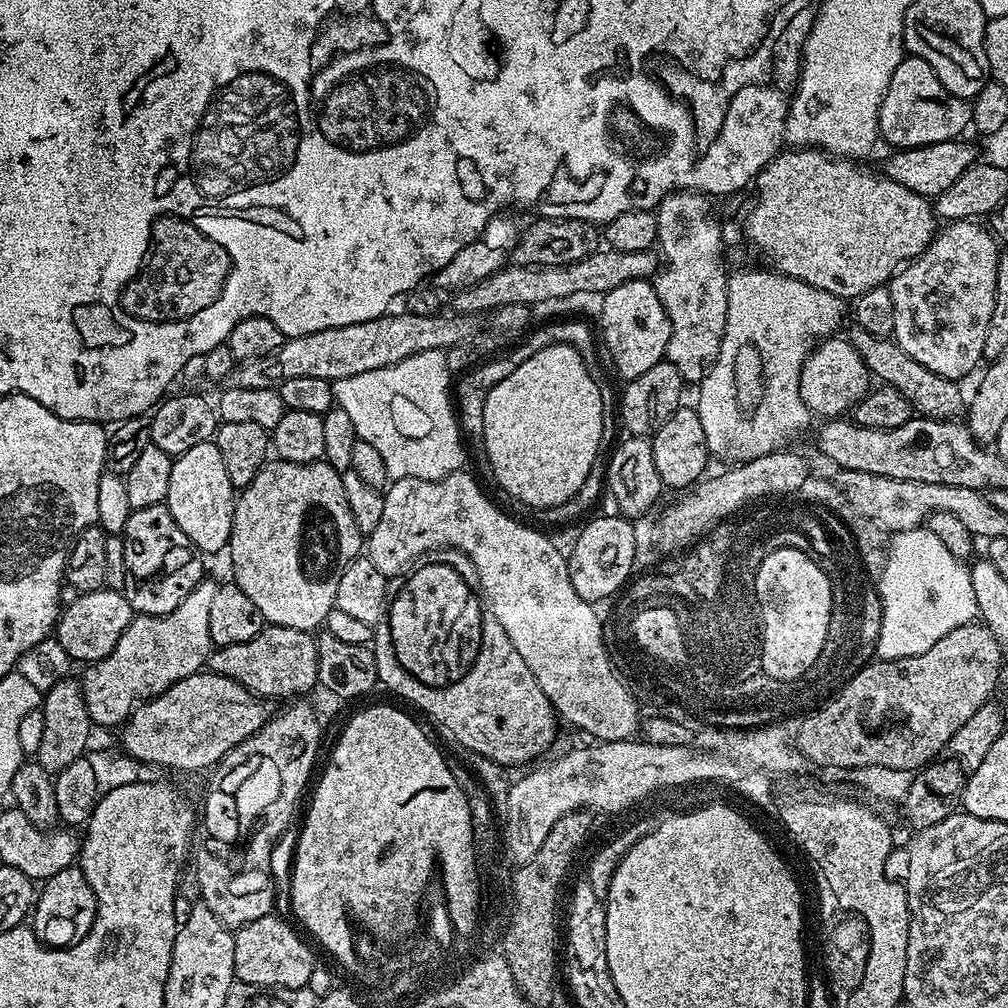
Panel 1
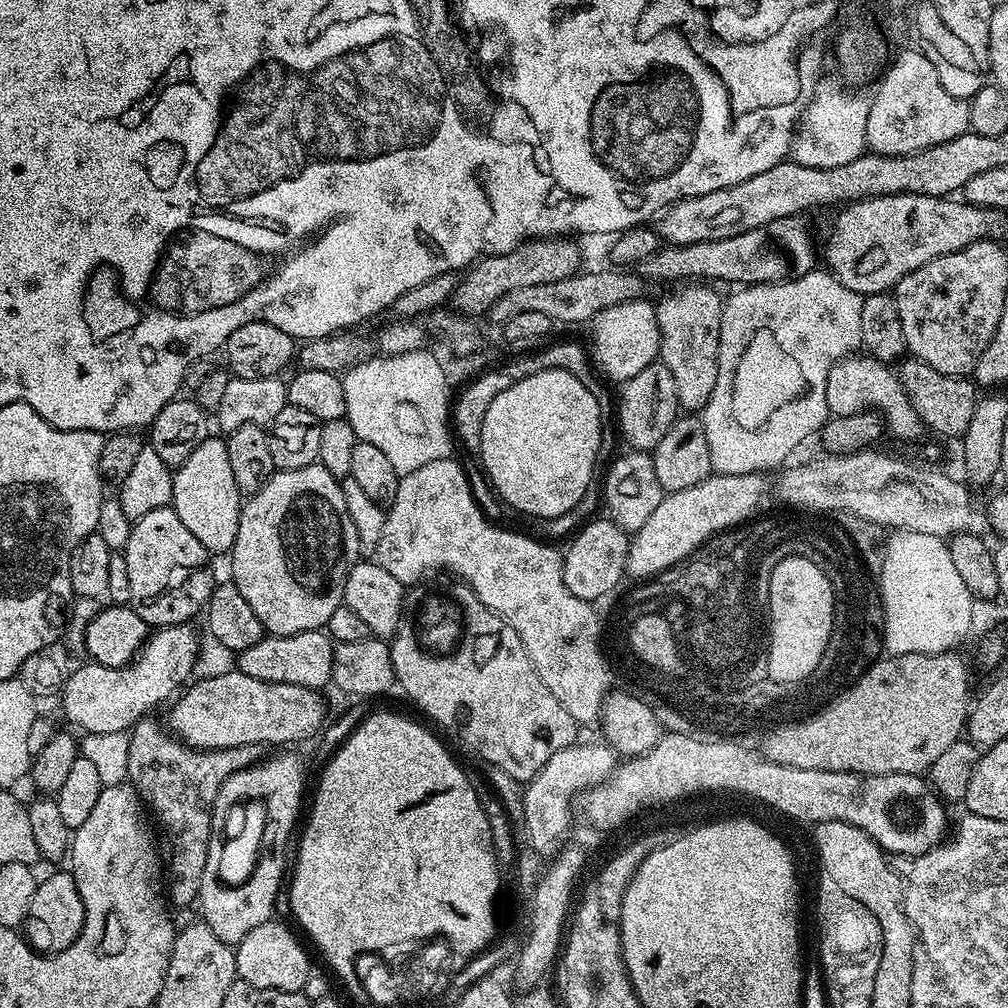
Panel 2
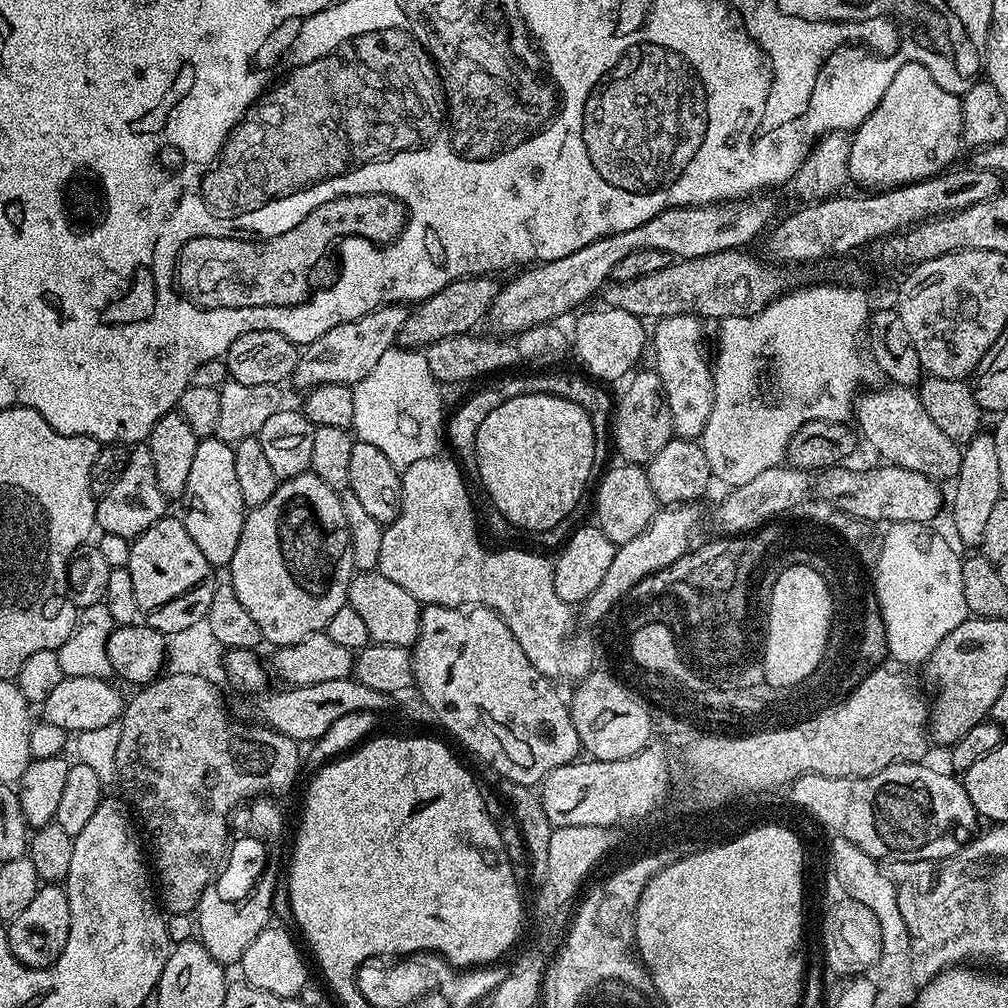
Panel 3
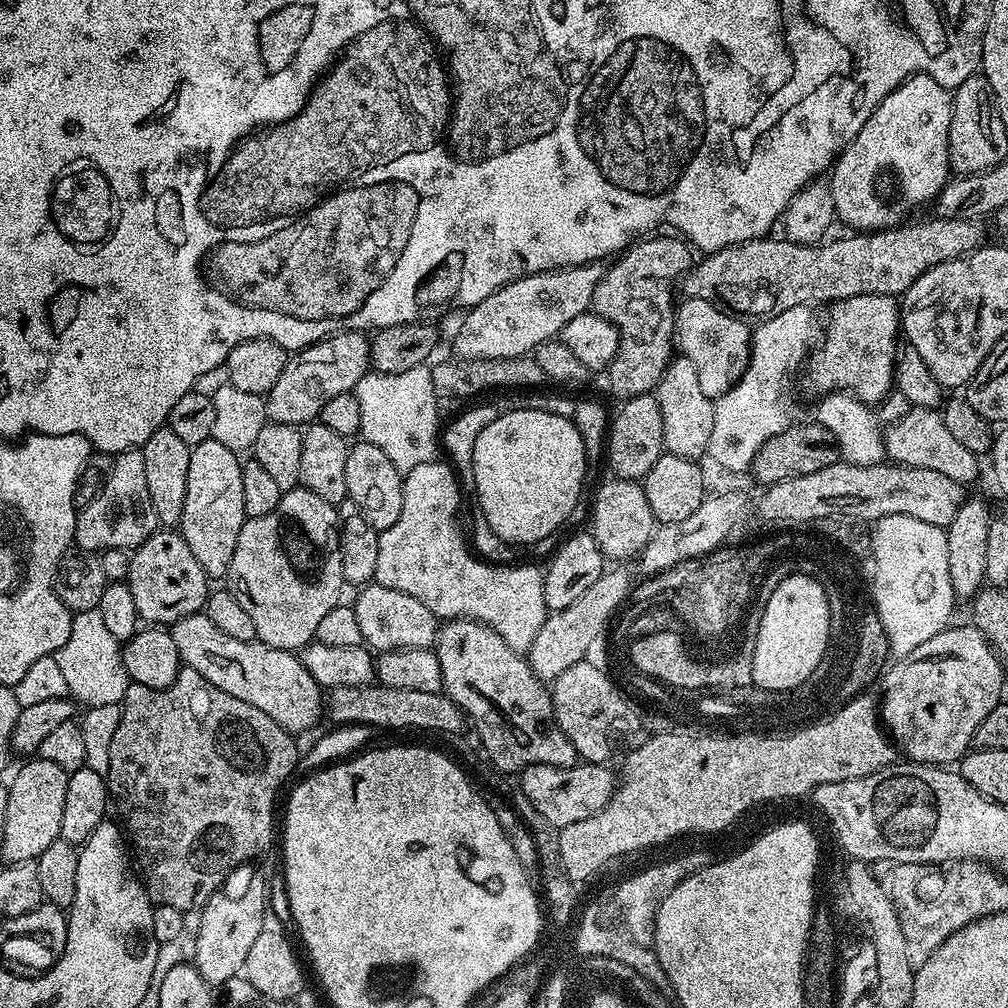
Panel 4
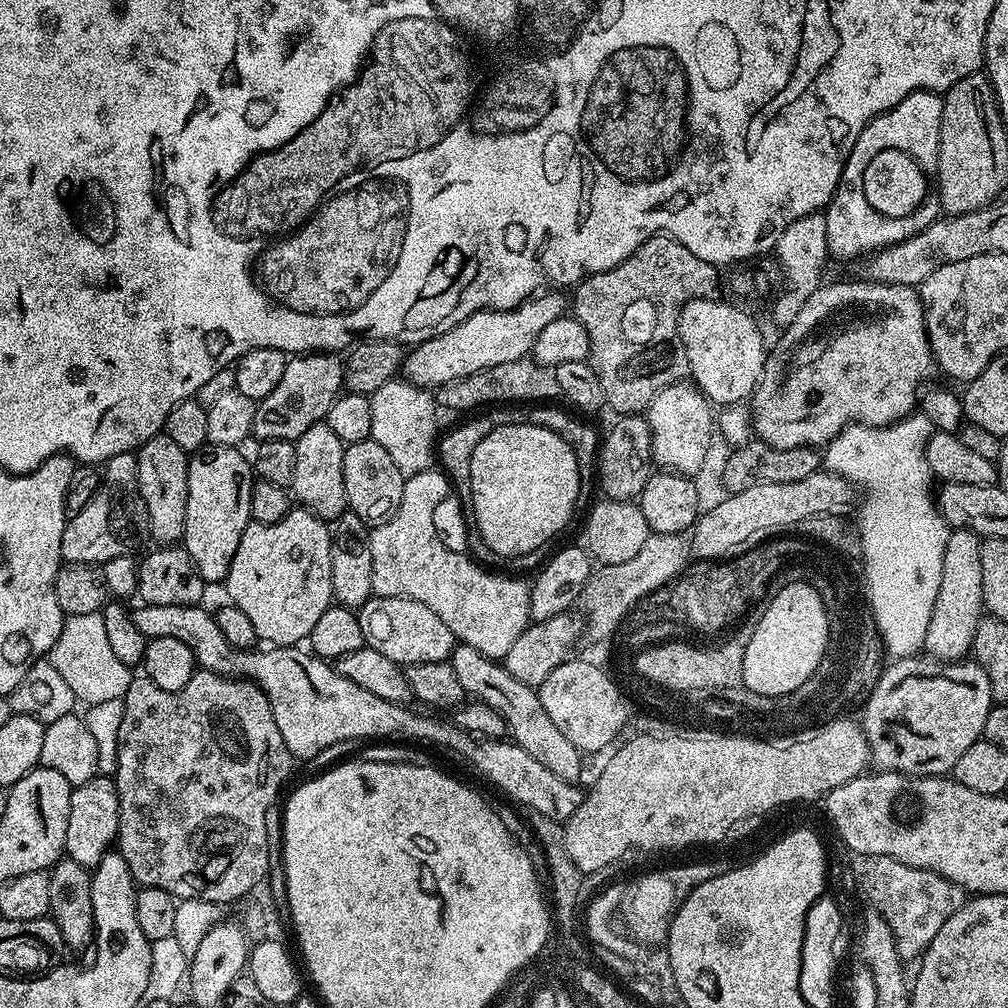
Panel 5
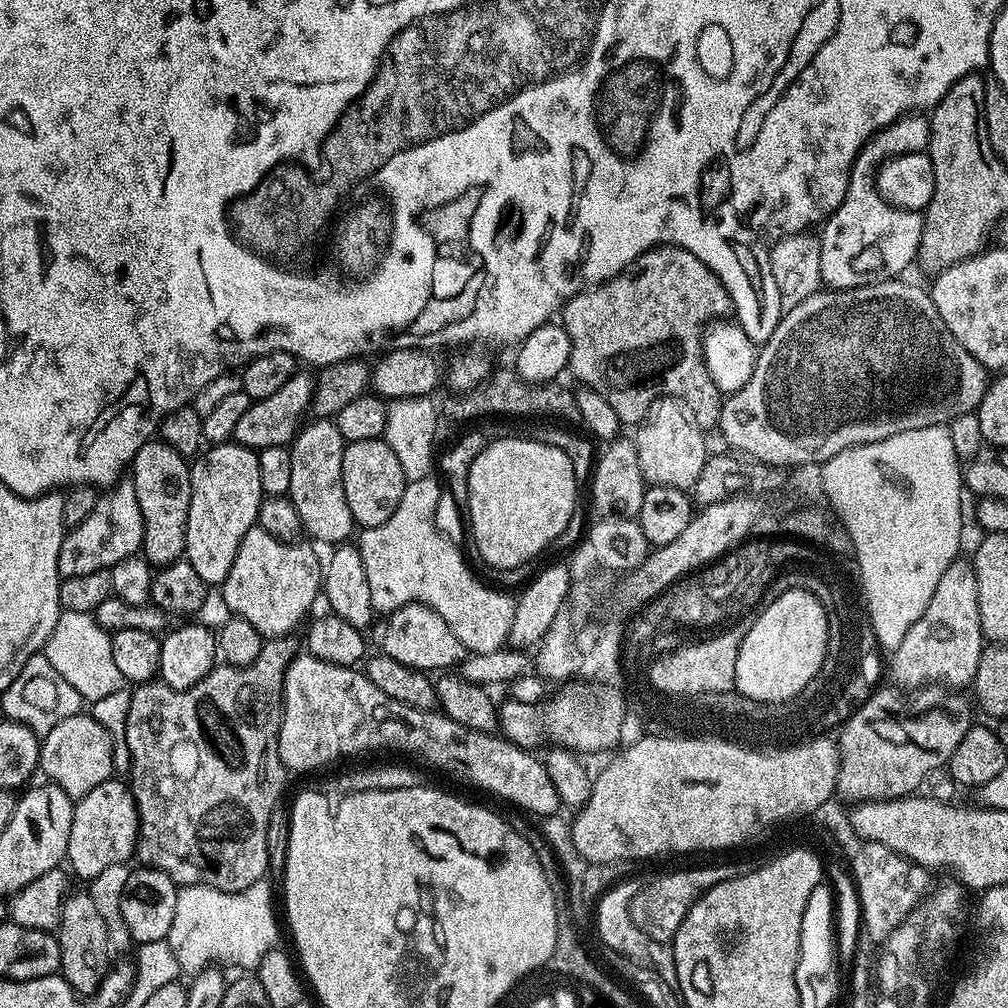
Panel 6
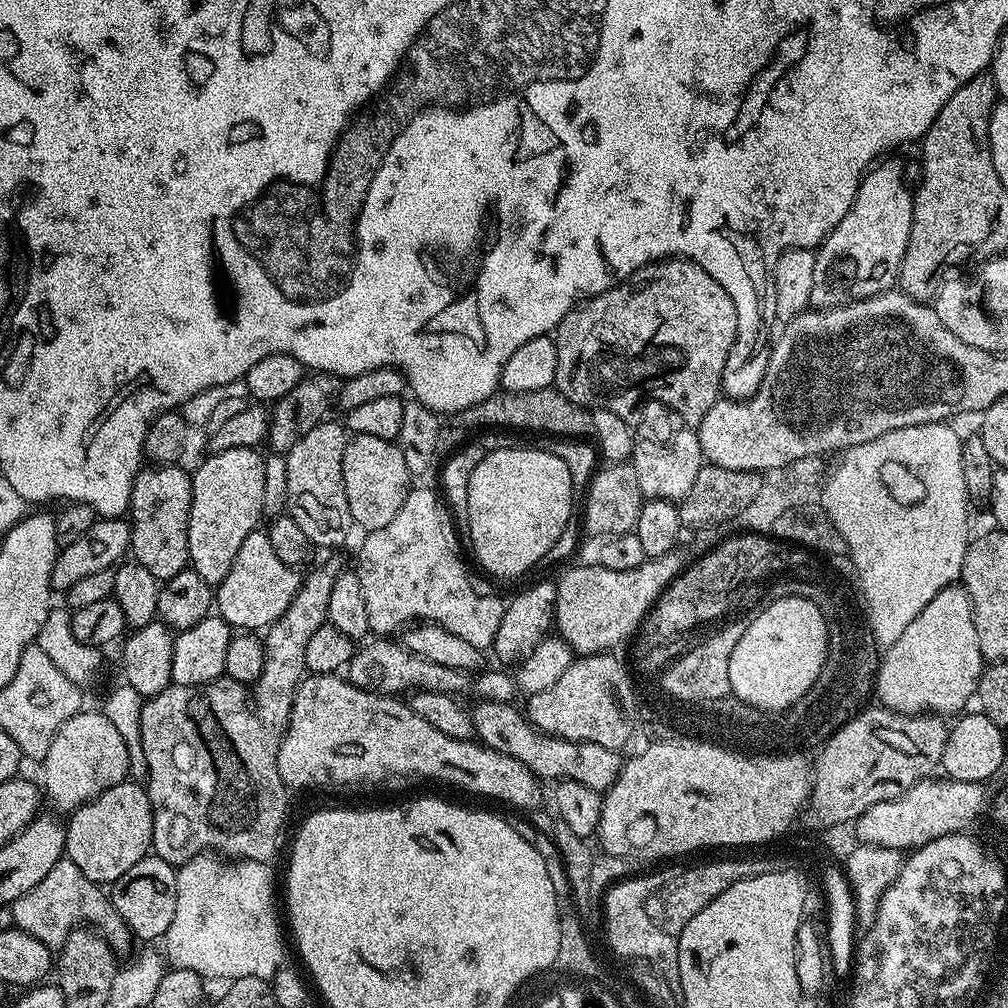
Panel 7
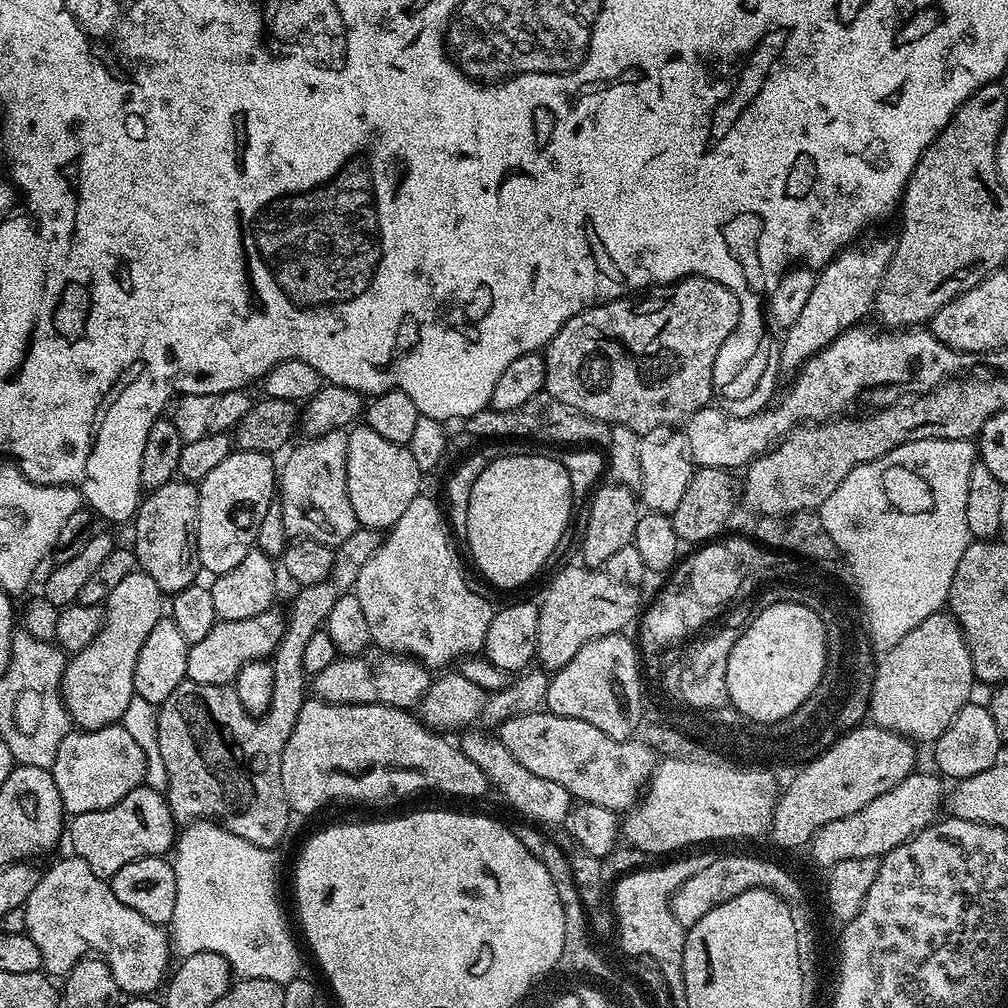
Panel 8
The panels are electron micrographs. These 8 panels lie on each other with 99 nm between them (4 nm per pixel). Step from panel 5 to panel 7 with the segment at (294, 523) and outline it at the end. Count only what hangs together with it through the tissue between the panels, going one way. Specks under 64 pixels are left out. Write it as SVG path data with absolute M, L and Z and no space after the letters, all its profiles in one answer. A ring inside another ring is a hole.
M257 530L248 535L246 542L242 542L234 558L234 566L230 566L230 574L215 585L214 608L233 629L267 630L273 622L282 618L282 614L286 614L286 606L290 606L300 582L297 569L286 566L286 562L274 554L267 531Z

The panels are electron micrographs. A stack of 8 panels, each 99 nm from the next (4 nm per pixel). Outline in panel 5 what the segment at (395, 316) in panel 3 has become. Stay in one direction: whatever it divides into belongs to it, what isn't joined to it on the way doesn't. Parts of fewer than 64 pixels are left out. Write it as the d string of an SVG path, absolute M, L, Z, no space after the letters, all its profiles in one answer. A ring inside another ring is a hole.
M309 352L291 357L282 374L282 382L274 386L271 394L258 401L254 410L252 436L257 441L295 441L310 426L321 423L330 406L341 395L344 388L344 360L330 352Z

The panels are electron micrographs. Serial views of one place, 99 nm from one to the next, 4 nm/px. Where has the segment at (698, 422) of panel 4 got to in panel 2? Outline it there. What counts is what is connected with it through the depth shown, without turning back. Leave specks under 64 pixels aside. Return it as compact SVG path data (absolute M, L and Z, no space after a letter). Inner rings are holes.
M692 282L680 286L677 292L664 296L656 304L656 317L660 331L659 363L670 370L674 386L678 389L678 402L688 414L699 413L714 394L714 382L718 382L718 350L722 330L722 296L707 283Z

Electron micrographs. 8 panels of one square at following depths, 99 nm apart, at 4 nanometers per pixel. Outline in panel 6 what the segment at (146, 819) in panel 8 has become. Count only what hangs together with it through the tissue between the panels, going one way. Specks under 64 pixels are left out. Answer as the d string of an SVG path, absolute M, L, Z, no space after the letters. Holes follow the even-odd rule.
M119 779L102 782L102 786L94 786L90 794L75 801L66 864L84 880L92 880L95 876L126 863L128 859L133 859L140 819L131 787L123 779Z

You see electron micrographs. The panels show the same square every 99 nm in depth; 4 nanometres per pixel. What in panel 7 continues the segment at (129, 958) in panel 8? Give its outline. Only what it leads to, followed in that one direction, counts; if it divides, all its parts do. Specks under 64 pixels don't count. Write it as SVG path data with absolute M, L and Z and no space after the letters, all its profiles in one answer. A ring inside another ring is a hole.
M61 858L55 866L22 898L11 904L14 914L14 925L26 934L38 938L47 948L59 950L66 942L66 938L76 928L91 926L99 931L100 935L112 945L117 953L123 954L128 943L133 943L134 937L124 919L114 910L111 899L105 889L99 884L90 882L74 862Z

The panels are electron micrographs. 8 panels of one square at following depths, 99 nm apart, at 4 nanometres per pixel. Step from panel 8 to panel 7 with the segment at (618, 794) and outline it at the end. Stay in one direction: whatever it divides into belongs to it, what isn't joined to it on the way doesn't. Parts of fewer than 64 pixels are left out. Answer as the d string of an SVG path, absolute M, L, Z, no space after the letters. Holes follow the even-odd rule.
M480 700L471 705L470 719L475 739L488 748L514 757L522 762L535 776L545 781L573 780L590 786L595 792L603 793L611 788L622 767L619 751L598 746L594 742L563 740L560 736L548 736L529 724L523 711L516 709L515 703L495 704L489 700Z

